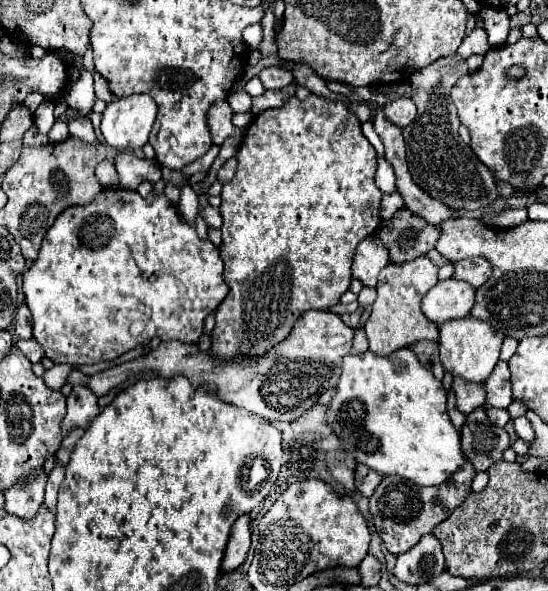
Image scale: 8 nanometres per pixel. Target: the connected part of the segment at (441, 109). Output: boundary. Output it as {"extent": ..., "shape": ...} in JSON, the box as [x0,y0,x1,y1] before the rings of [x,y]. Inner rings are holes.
{"extent":[404,56,498,210],"shape":[[[458,56],[440,58],[434,64],[416,70],[410,76],[412,100],[418,106],[418,116],[404,128],[406,140],[406,162],[412,180],[432,198],[464,210],[478,210],[492,204],[498,196],[496,180],[492,172],[474,156],[470,146],[466,146],[458,136],[460,120],[456,108],[450,102],[450,88],[460,76],[468,74],[466,60]]]}

